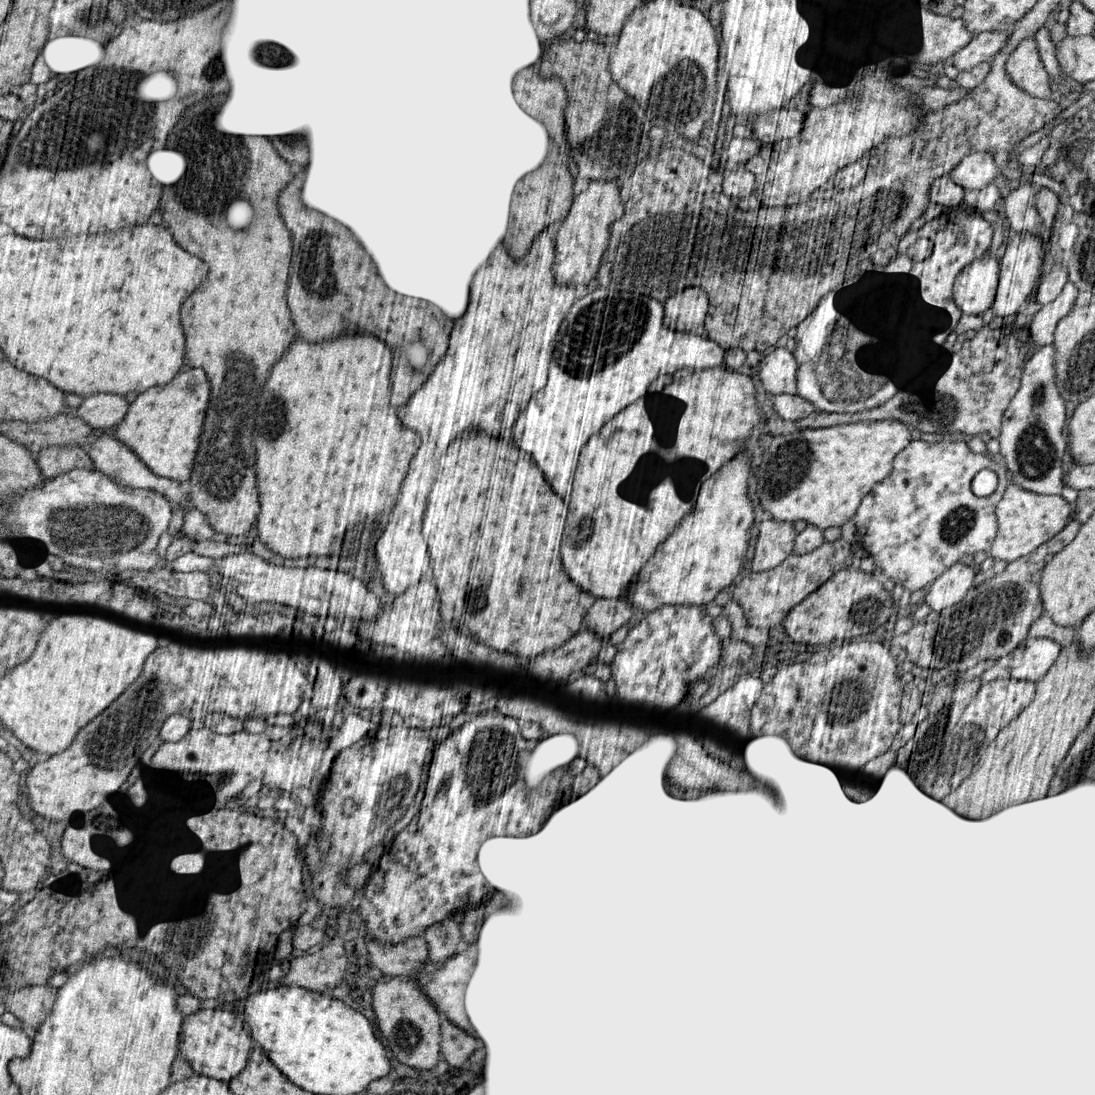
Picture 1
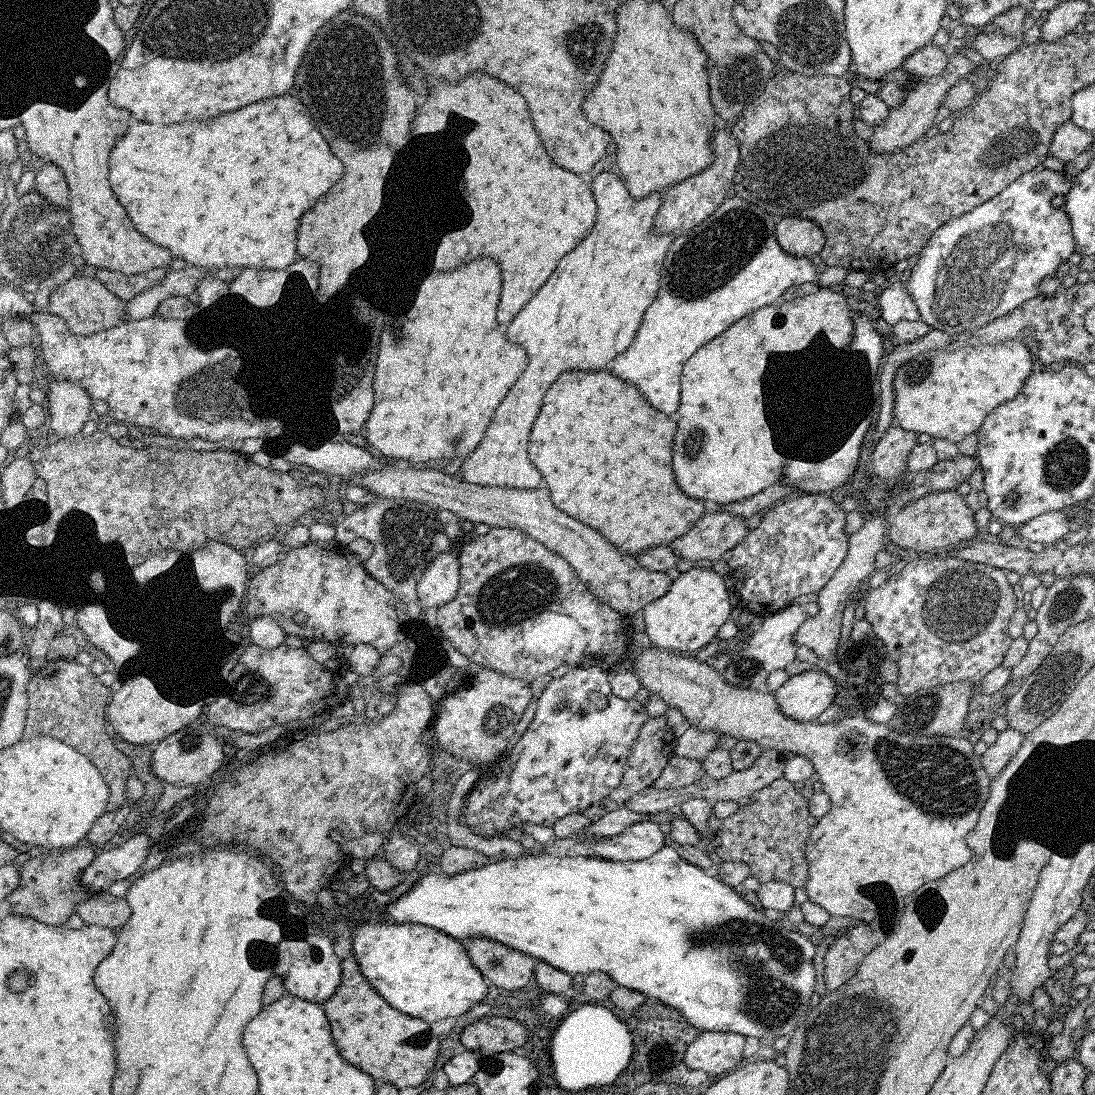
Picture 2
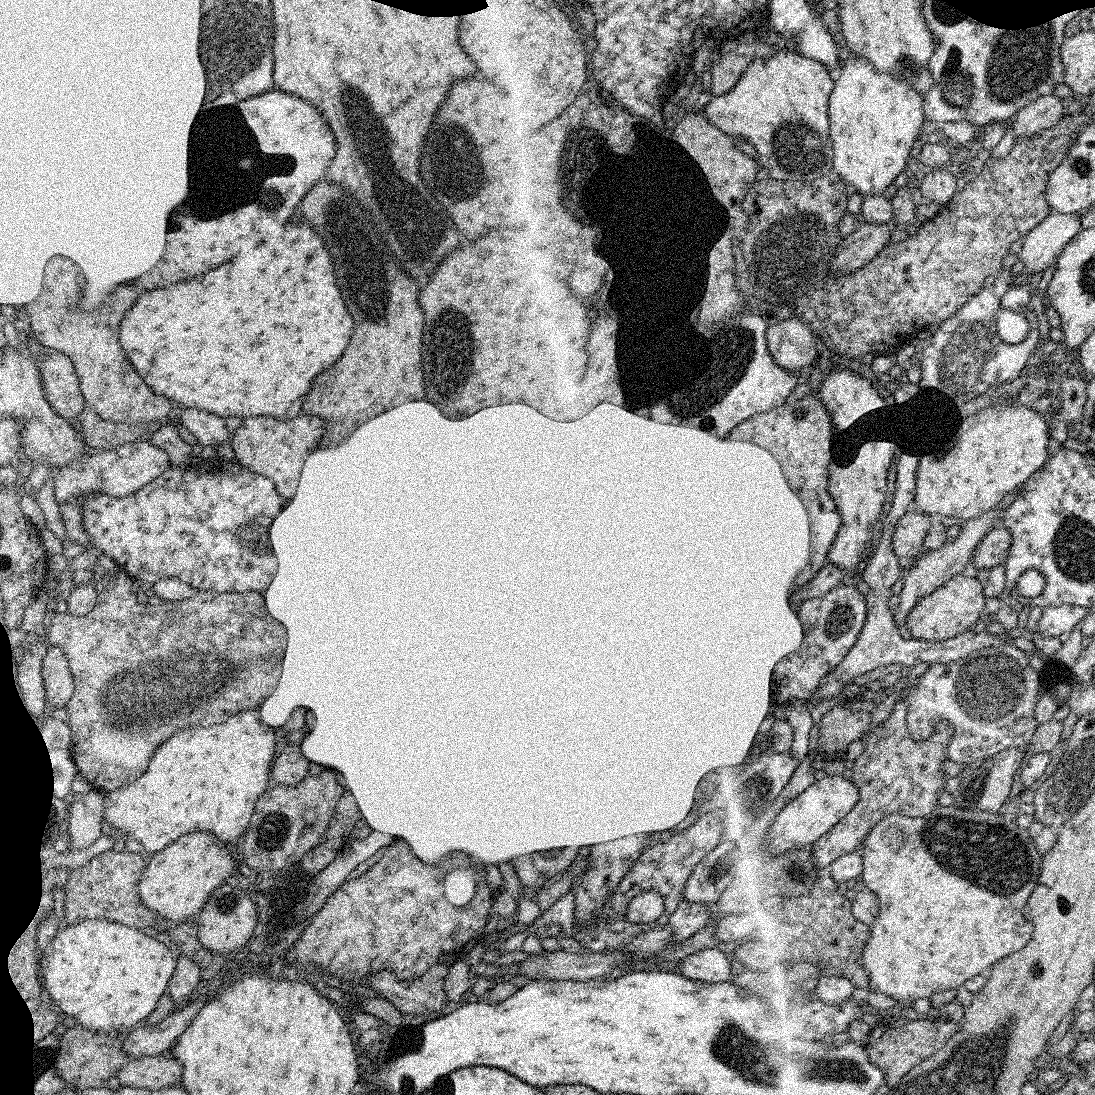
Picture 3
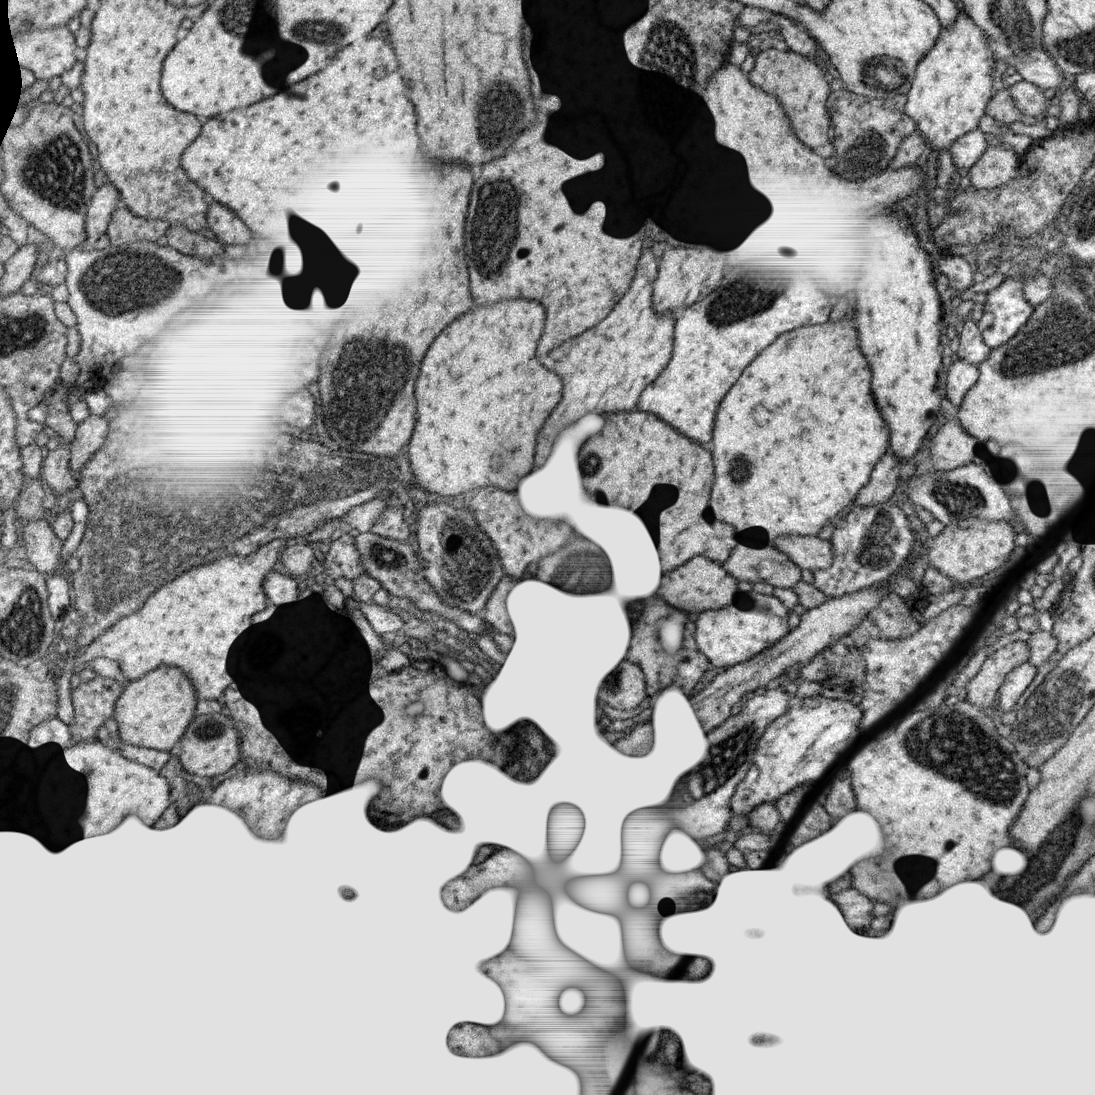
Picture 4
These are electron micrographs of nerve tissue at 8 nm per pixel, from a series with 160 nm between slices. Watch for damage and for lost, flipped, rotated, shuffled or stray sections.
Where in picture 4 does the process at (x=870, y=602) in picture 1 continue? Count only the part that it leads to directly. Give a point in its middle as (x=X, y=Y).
(x=971, y=548)

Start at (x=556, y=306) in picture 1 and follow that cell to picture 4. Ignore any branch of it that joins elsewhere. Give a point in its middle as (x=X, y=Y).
(x=605, y=371)

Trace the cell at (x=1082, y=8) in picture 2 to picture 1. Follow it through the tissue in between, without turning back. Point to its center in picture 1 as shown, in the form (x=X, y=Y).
(x=984, y=46)

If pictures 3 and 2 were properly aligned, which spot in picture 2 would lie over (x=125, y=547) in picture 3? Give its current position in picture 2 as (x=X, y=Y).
(x=105, y=385)

